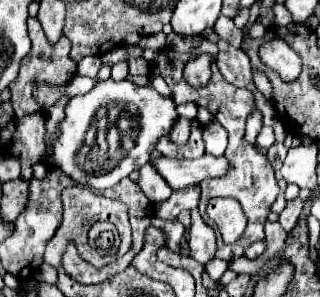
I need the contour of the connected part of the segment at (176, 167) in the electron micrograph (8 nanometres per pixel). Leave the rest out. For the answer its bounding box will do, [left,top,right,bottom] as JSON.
[150,155,228,189]

